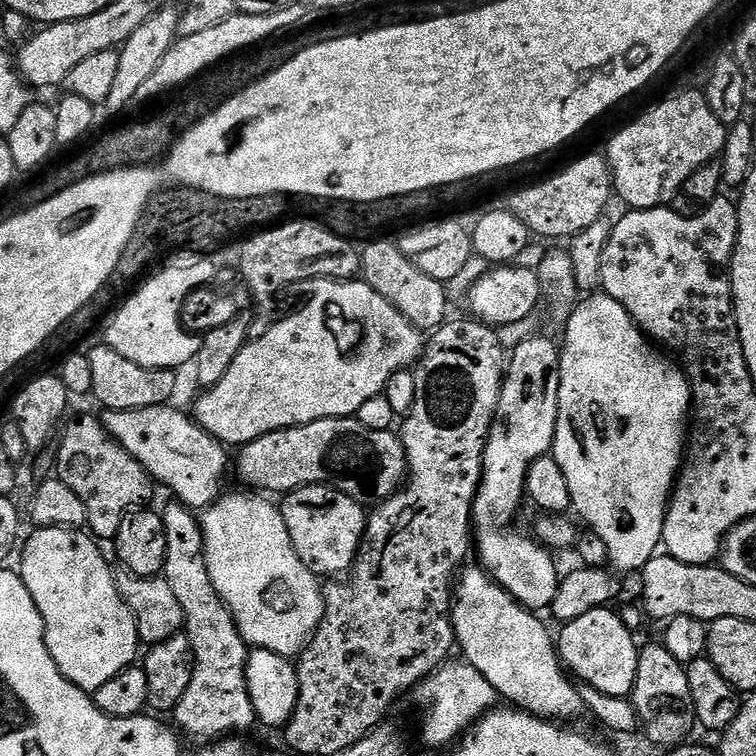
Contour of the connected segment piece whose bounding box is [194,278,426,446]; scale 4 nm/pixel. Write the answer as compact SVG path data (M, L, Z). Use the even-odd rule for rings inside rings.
M363 279L305 280L303 281L302 288L305 288L308 292L312 292L309 294L304 308L290 313L285 320L278 321L273 328L266 329L257 340L256 337L249 339L244 349L238 354L238 358L234 358L234 363L231 364L230 370L226 370L222 382L218 382L213 388L199 393L201 396L200 401L196 404L194 419L197 424L201 424L221 444L225 446L233 446L232 444L243 446L254 438L262 438L266 434L277 432L283 428L297 428L315 420L329 420L330 418L338 418L339 416L355 417L356 412L364 403L370 402L370 398L381 395L387 389L388 384L394 378L394 374L411 369L425 351L426 340L420 329L413 326L401 312L394 310L394 306L390 306L390 302L386 302L386 298L382 298L382 294L378 294L378 290L374 290L369 284L364 283Z

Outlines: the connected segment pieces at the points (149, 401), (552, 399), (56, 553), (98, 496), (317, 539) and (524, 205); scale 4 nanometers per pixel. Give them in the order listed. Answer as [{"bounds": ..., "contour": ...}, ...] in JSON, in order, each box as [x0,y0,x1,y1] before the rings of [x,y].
[{"bounds":[87,343,177,412],"contour":[[[97,343],[97,348],[87,349],[90,358],[90,371],[94,386],[91,399],[101,404],[101,409],[117,412],[118,410],[146,410],[146,406],[162,406],[169,403],[176,392],[177,373],[170,368],[147,368],[138,366],[138,362],[130,362],[130,358],[122,358],[118,350],[109,344]]]},{"bounds":[472,334,561,610],"contour":[[[536,334],[529,335],[528,339],[511,349],[504,373],[504,384],[500,388],[496,418],[488,431],[488,441],[484,447],[484,472],[480,475],[480,486],[476,489],[476,500],[472,503],[474,544],[475,547],[480,547],[479,567],[493,580],[497,580],[516,599],[516,603],[523,604],[529,610],[547,609],[556,597],[556,589],[561,582],[561,577],[556,576],[553,553],[531,535],[523,536],[511,528],[520,503],[525,503],[526,500],[525,484],[531,464],[540,456],[547,456],[553,451],[559,410],[560,351],[557,341],[555,344],[550,337]]]},{"bounds":[18,528,142,694],"contour":[[[36,528],[33,533],[28,541],[23,541],[24,557],[20,560],[18,574],[24,580],[26,590],[30,590],[30,598],[34,598],[38,614],[42,614],[44,619],[44,641],[50,650],[50,658],[54,658],[58,670],[71,684],[77,684],[89,694],[95,694],[98,686],[110,682],[114,674],[137,663],[136,651],[141,651],[142,645],[134,614],[130,614],[126,602],[122,602],[118,594],[113,569],[108,569],[108,564],[100,553],[101,545],[87,531],[74,528]]]},{"bounds":[55,415,153,541],"contour":[[[99,415],[80,416],[77,420],[70,420],[63,425],[62,437],[58,442],[60,449],[56,452],[55,479],[66,482],[66,486],[78,494],[82,506],[86,506],[87,531],[97,541],[115,541],[118,526],[122,526],[122,518],[126,518],[128,512],[151,505],[148,503],[152,500],[153,478],[104,429],[103,419]]]},{"bounds":[279,484,366,578],"contour":[[[328,484],[302,486],[283,497],[284,504],[279,505],[290,542],[298,558],[317,578],[340,578],[351,573],[364,543],[364,525],[366,523],[365,505],[354,502],[346,494]]]},{"bounds":[510,156,614,240],"contour":[[[584,156],[581,160],[573,159],[564,165],[559,172],[548,177],[547,180],[539,181],[535,184],[521,186],[511,193],[510,210],[514,213],[525,226],[528,227],[529,233],[533,237],[545,236],[548,240],[560,240],[571,238],[578,233],[598,222],[608,211],[608,203],[614,200],[614,189],[612,186],[612,172],[608,169],[607,159],[600,156]]]}]

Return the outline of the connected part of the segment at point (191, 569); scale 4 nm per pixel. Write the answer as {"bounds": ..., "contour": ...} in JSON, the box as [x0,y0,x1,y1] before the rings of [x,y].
{"bounds":[162,502,258,742],"contour":[[[172,502],[168,509],[163,509],[162,515],[166,526],[166,562],[162,578],[170,582],[170,590],[174,590],[182,606],[184,632],[196,659],[190,686],[186,694],[182,694],[182,702],[178,702],[174,713],[175,727],[189,741],[215,742],[244,734],[240,732],[248,732],[258,724],[246,690],[250,645],[242,638],[226,602],[222,602],[218,590],[214,590],[214,582],[210,582],[204,557],[204,535],[193,509]]]}

